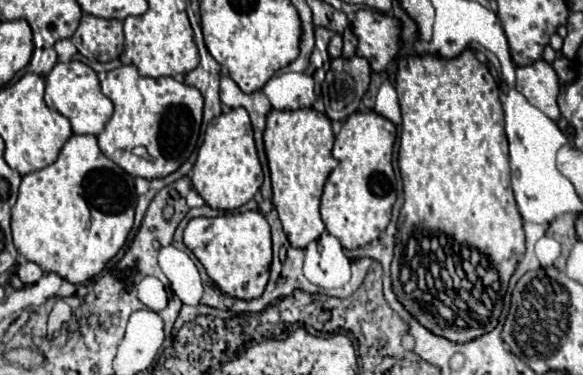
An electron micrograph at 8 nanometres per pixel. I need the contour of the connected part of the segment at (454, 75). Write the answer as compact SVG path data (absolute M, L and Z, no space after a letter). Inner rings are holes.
M464 49L454 59L446 59L446 57L430 55L430 53L416 55L416 57L402 57L398 61L398 71L396 71L396 91L398 91L398 99L400 99L400 107L402 107L402 133L400 133L398 165L400 165L402 183L404 183L404 195L406 195L406 201L400 211L400 219L398 219L400 239L408 239L408 235L412 235L412 231L422 231L422 229L432 231L432 233L444 231L444 235L452 235L452 239L456 239L458 243L468 243L468 247L476 247L478 251L484 251L484 255L488 255L488 259L492 259L492 267L496 267L496 271L500 275L500 283L504 283L504 287L508 287L508 279L518 265L518 257L524 253L524 229L522 229L524 221L520 219L516 199L514 199L512 187L510 187L508 139L504 135L504 109L502 109L502 101L500 101L498 81L490 73L488 65L476 59L472 49Z

